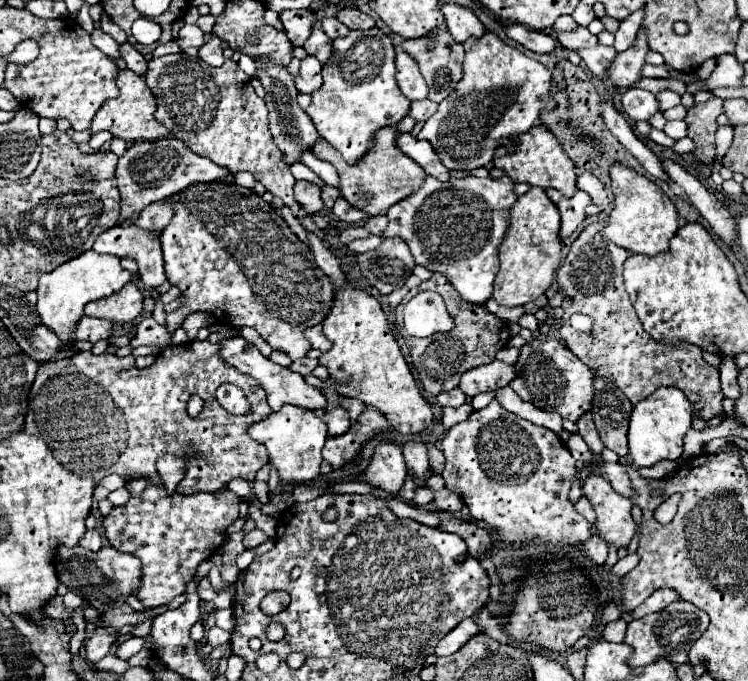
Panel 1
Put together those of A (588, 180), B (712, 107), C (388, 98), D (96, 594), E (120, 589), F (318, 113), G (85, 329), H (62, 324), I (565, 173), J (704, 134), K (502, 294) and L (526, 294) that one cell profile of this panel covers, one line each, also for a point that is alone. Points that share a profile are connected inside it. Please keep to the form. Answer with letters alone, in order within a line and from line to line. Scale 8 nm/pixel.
A
B J
C F
D E
G
H
I
K L

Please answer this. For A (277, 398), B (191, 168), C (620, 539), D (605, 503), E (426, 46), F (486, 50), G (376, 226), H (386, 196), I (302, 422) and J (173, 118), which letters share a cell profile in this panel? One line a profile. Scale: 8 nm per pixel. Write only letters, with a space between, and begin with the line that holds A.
A
B
C D
E
F
G
H
I
J

